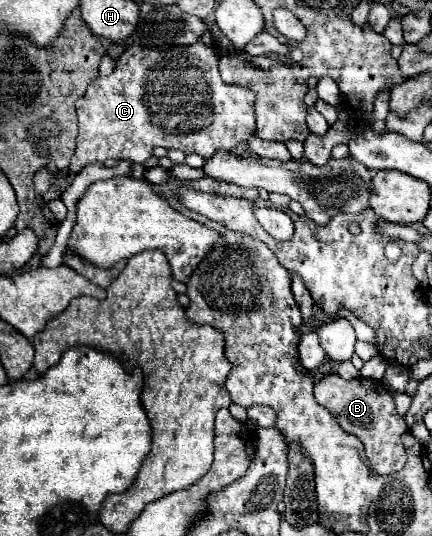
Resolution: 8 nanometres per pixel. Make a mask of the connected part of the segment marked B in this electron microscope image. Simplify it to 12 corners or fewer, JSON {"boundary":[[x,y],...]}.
{"boundary":[[328,374],[314,396],[370,468],[404,468],[408,430],[382,382]]}

